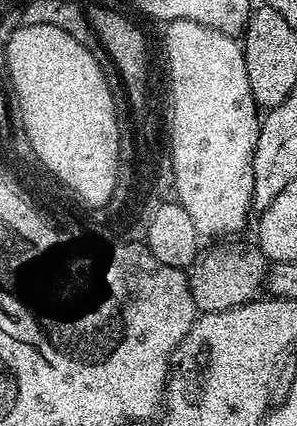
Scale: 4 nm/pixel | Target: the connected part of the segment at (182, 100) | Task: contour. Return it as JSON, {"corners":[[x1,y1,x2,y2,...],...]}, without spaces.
{"corners":[[188,19,171,21,165,26,166,39,164,38,164,48,167,55,168,72,168,101,170,99,170,128,174,135,170,139,171,161,175,175,176,200,179,205,192,215,192,223,196,223,196,231,203,238,206,237,226,237,229,233,238,233,246,225,246,220,252,214,254,204,254,152,258,143,258,129,260,126,260,107,254,102,252,87,248,83,248,67,242,54,242,41,237,36,225,33,219,29,208,27,204,23,196,23]]}

